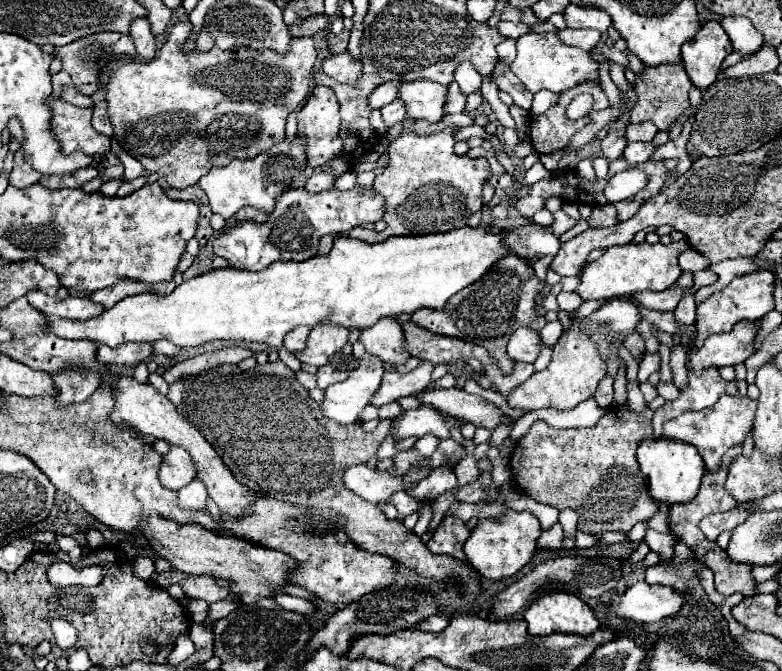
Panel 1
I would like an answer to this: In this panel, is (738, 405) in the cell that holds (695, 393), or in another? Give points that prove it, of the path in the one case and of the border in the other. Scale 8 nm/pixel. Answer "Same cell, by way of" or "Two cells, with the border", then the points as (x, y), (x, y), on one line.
Two cells, with the border (663, 437), (664, 424), (677, 415), (682, 414), (682, 412), (705, 410), (706, 408), (711, 408), (720, 396), (739, 395)

